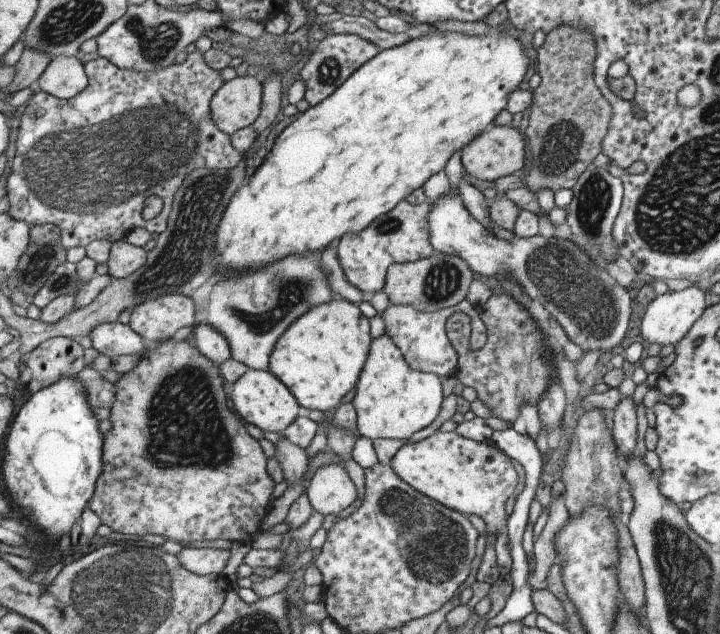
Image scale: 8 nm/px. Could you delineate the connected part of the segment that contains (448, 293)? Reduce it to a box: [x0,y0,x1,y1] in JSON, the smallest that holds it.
[382,252,473,312]

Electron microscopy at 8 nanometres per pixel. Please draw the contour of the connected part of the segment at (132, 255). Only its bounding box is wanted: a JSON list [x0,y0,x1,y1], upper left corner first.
[106,241,147,279]

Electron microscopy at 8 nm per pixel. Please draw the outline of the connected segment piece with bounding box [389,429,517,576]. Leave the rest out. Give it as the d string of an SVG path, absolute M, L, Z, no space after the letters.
M438 429L430 436L414 443L403 444L394 453L390 460L390 467L405 484L411 486L417 492L425 495L427 498L439 503L442 506L455 510L466 517L469 514L479 516L485 522L487 532L495 534L493 550L495 550L495 562L498 572L501 576L509 574L512 566L510 550L507 550L508 536L507 525L505 523L505 511L503 504L507 498L513 494L515 484L517 484L517 472L513 469L509 457L503 452L497 450L493 443L488 440L485 442L475 442L461 438L459 434L453 431L441 432Z

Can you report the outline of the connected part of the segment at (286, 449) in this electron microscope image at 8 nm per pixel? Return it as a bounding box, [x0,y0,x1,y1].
[274,437,308,488]

